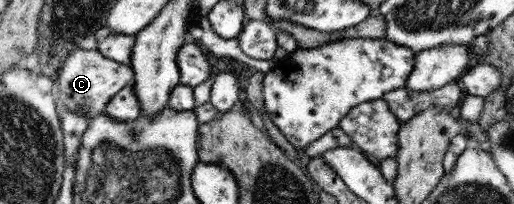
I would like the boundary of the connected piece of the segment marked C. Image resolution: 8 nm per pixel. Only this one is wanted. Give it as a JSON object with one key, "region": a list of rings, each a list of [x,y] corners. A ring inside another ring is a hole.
{"region":[[[78,47],[68,54],[55,78],[60,82],[60,99],[65,108],[87,117],[90,121],[103,113],[112,97],[122,88],[133,83],[133,69],[130,65],[119,64],[104,57],[97,49],[86,50]]]}

